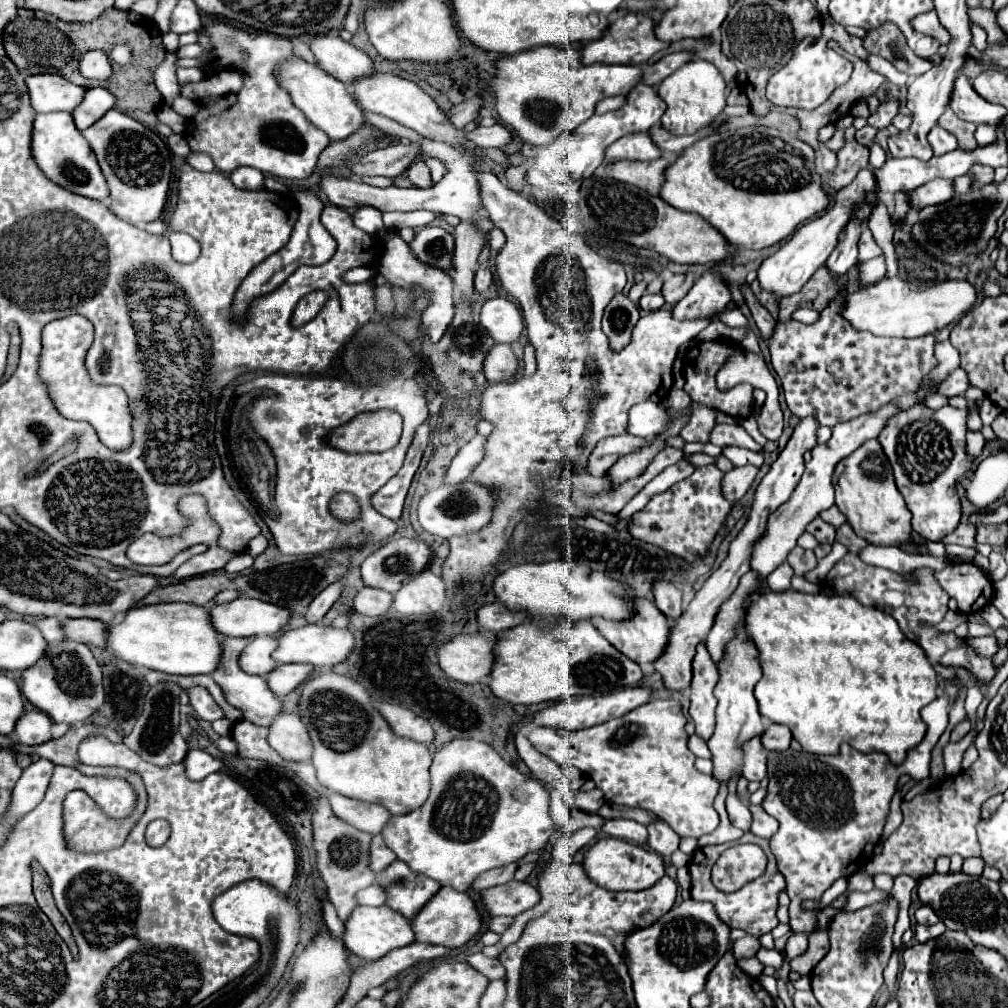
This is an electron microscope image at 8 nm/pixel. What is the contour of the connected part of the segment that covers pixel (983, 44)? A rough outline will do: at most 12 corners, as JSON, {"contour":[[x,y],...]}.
{"contour":[[970,22],[972,43],[980,51],[988,46],[987,34],[979,25]]}

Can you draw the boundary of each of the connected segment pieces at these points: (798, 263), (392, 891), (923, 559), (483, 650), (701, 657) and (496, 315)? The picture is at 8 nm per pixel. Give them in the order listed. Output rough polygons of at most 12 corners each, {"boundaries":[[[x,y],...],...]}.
{"boundaries":[[[862,169],[834,205],[802,225],[758,269],[778,297],[800,291],[858,219],[878,183]],[[394,861],[378,879],[388,905],[412,919],[440,883]],[[862,547],[858,557],[906,573],[942,569],[944,557],[910,555],[898,547]],[[492,631],[456,635],[438,647],[454,681],[490,673]],[[698,645],[692,661],[690,717],[696,735],[716,727],[718,669]],[[488,299],[480,321],[496,343],[516,341],[524,327],[518,307]]]}

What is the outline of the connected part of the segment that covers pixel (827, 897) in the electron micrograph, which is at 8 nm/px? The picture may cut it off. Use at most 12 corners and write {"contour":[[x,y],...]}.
{"contour":[[844,877],[836,881],[824,895],[822,905],[824,907],[846,891],[846,881]]}

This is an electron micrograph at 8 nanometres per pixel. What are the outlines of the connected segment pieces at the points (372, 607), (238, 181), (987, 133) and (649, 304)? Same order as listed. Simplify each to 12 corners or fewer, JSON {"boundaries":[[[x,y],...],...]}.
{"boundaries":[[[364,587],[354,597],[354,609],[364,615],[382,615],[392,595]],[[242,167],[230,173],[240,189],[260,189],[264,175],[258,169]],[[978,125],[974,137],[978,145],[988,145],[996,137],[992,125]],[[644,293],[640,299],[642,311],[658,311],[664,307],[660,293]]]}

